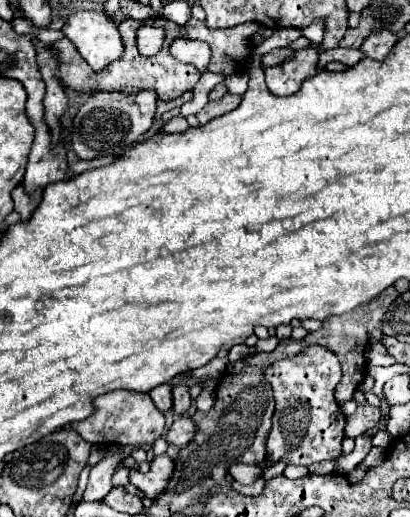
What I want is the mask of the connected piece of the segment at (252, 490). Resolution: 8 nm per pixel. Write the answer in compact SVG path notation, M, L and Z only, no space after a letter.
M259 479L255 485L241 485L237 481L231 481L231 485L233 485L235 491L239 491L243 495L249 495L249 497L259 497L261 491L263 491L263 479Z

